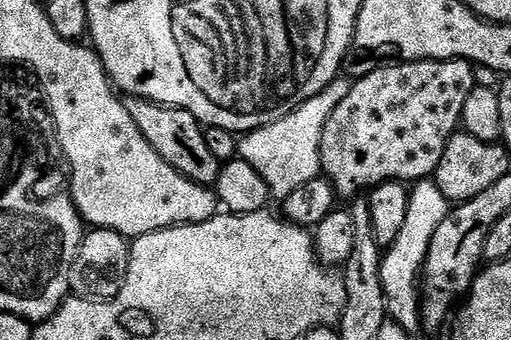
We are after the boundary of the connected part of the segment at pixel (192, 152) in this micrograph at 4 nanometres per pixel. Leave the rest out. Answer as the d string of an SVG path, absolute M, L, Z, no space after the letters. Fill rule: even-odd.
M135 97L125 98L124 107L130 113L130 117L134 117L134 125L138 125L142 137L150 141L154 153L158 153L158 157L162 157L166 165L203 187L216 184L222 165L211 155L209 147L206 146L204 127L190 112L177 107L162 107L148 99Z

